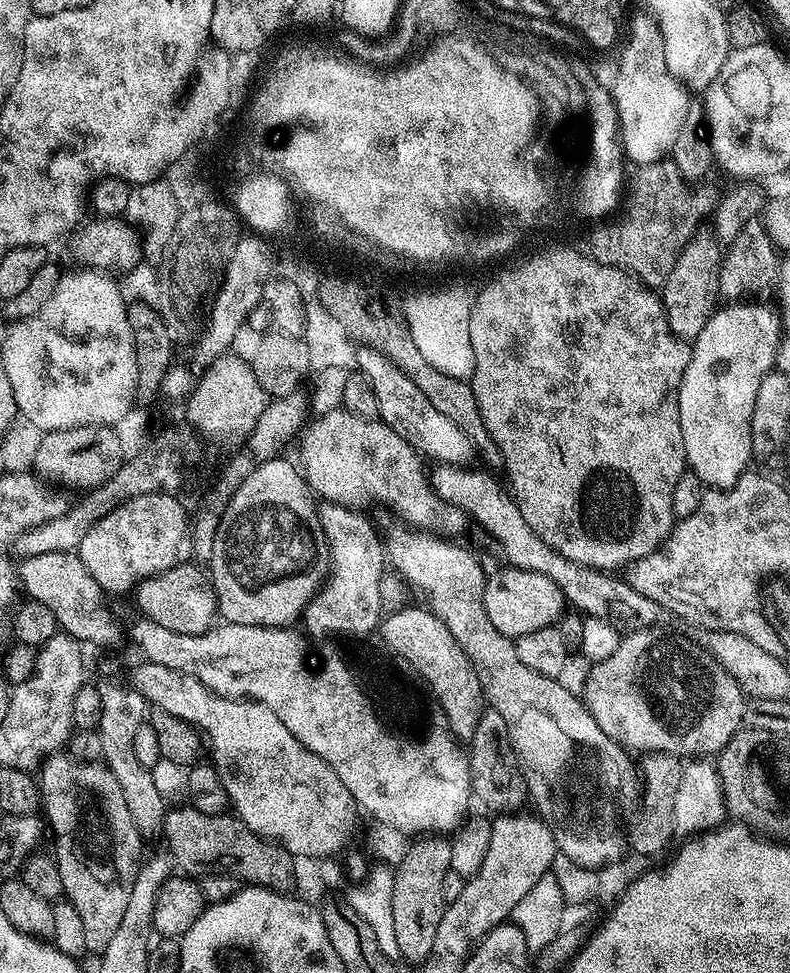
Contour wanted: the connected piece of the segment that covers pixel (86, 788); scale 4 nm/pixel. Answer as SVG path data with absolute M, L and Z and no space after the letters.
M53 754L39 769L38 783L47 827L51 835L52 832L56 835L54 859L58 874L62 874L64 896L82 918L88 952L99 954L106 950L106 946L110 946L110 938L114 938L114 933L122 923L126 902L130 902L130 890L142 860L140 831L134 826L134 818L130 818L130 810L126 810L126 798L122 798L122 786L118 786L118 778L114 778L114 774L103 763L82 763L66 754Z

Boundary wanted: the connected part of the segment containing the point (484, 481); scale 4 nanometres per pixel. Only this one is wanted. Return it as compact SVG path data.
M440 466L431 475L433 488L441 499L455 504L469 517L474 516L504 547L508 555L507 563L523 572L537 572L558 586L565 601L577 613L585 617L605 620L621 634L630 632L647 632L655 629L662 617L662 609L658 602L646 598L646 594L638 594L628 585L627 579L609 574L607 571L590 566L582 566L562 554L558 554L530 526L526 526L526 518L518 510L515 499L507 491L500 489L500 484L488 472L475 472L472 466Z

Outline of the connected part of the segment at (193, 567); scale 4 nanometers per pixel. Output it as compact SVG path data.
M189 562L179 564L170 570L143 580L134 589L136 604L143 616L158 622L158 626L166 626L174 634L202 634L213 627L218 616L216 607L216 591L212 589L212 581L203 567Z

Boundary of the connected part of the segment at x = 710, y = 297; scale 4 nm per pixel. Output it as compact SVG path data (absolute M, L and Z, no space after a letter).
M698 230L679 254L673 270L660 289L661 303L667 314L668 325L677 337L692 341L712 315L720 289L720 263L723 260L721 243L713 233Z

